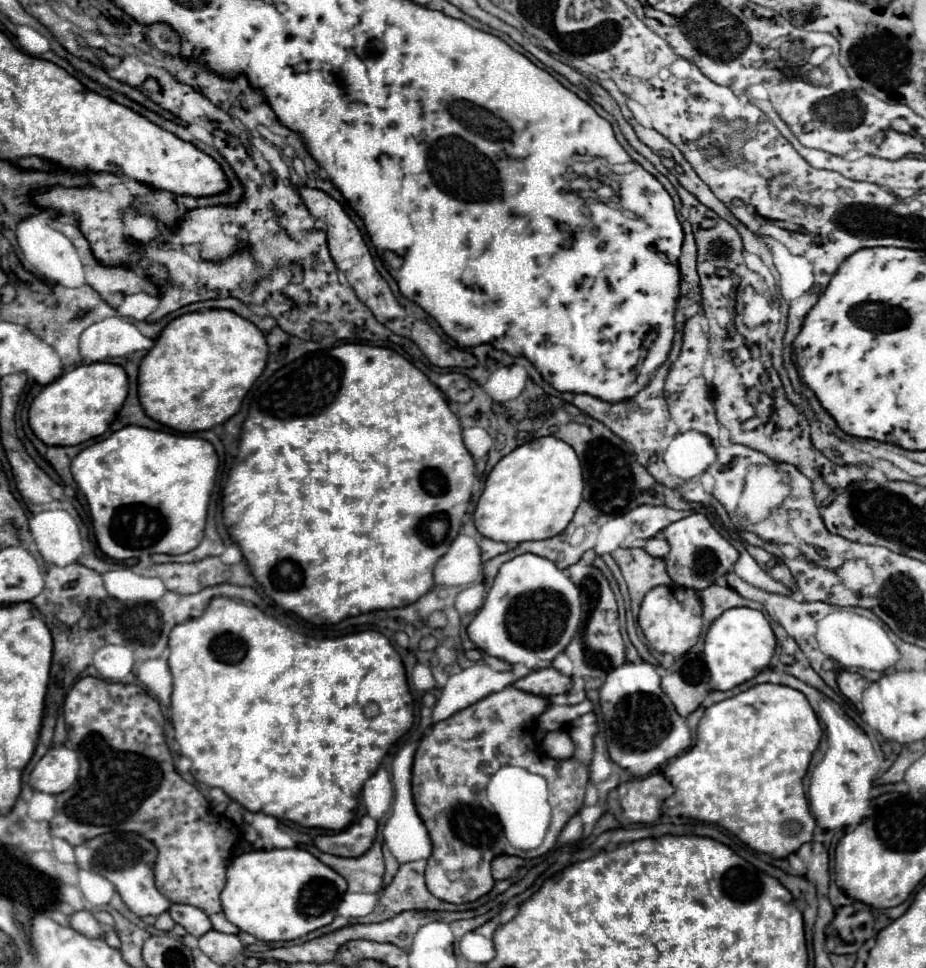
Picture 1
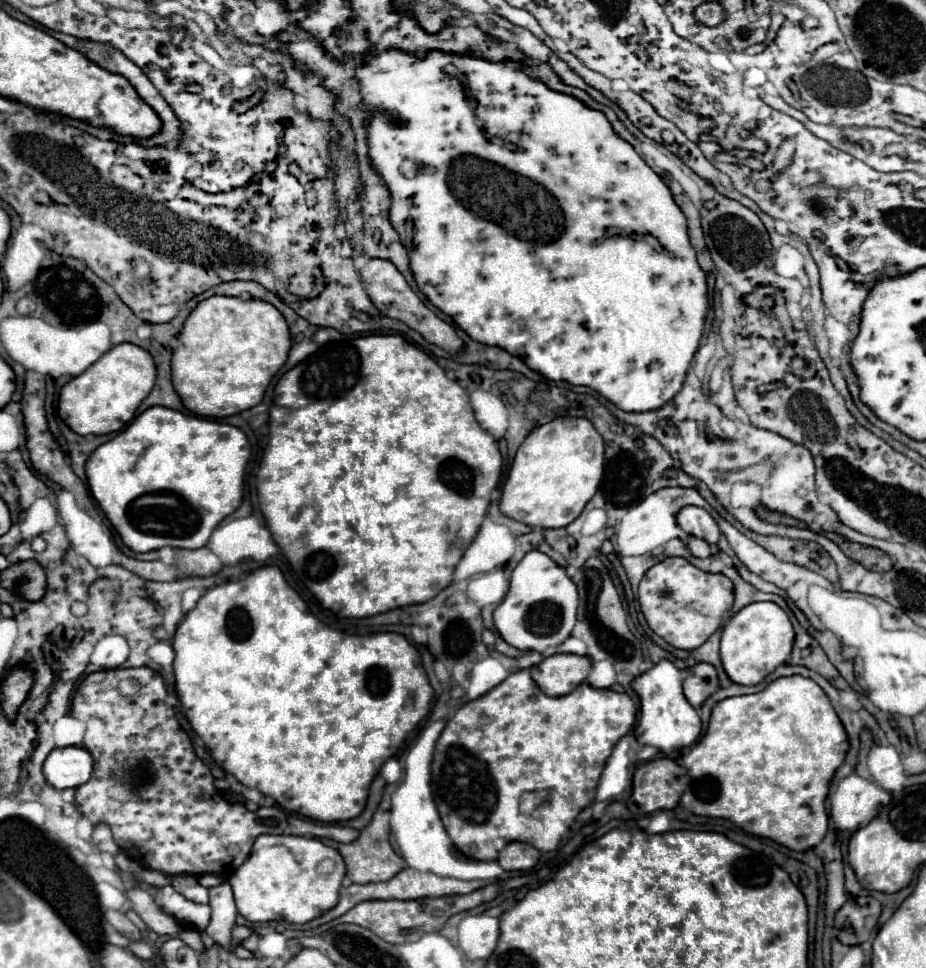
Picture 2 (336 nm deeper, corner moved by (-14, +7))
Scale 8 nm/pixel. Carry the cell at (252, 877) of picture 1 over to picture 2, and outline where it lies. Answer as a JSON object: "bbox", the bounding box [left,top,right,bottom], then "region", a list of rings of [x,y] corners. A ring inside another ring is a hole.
{"bbox":[227,835,345,923],"region":[[[259,835],[249,859],[227,879],[237,911],[251,923],[287,921],[307,923],[337,905],[345,877],[343,857],[315,837]]]}

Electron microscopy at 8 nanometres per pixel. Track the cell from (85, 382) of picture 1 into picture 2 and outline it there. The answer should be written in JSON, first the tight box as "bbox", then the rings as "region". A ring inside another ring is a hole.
{"bbox":[59,343,157,435],"region":[[[133,343],[111,347],[85,373],[73,377],[59,393],[59,415],[79,435],[107,435],[121,431],[135,417],[137,407],[155,385],[157,367],[149,351]]]}

